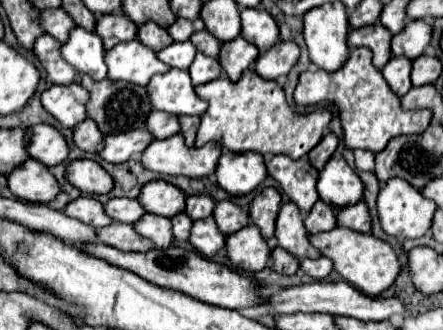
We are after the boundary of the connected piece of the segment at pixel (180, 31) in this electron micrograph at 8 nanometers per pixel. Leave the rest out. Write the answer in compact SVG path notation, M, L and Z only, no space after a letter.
M177 19L169 29L169 35L173 37L173 41L187 41L191 35L193 35L193 23L189 19Z

